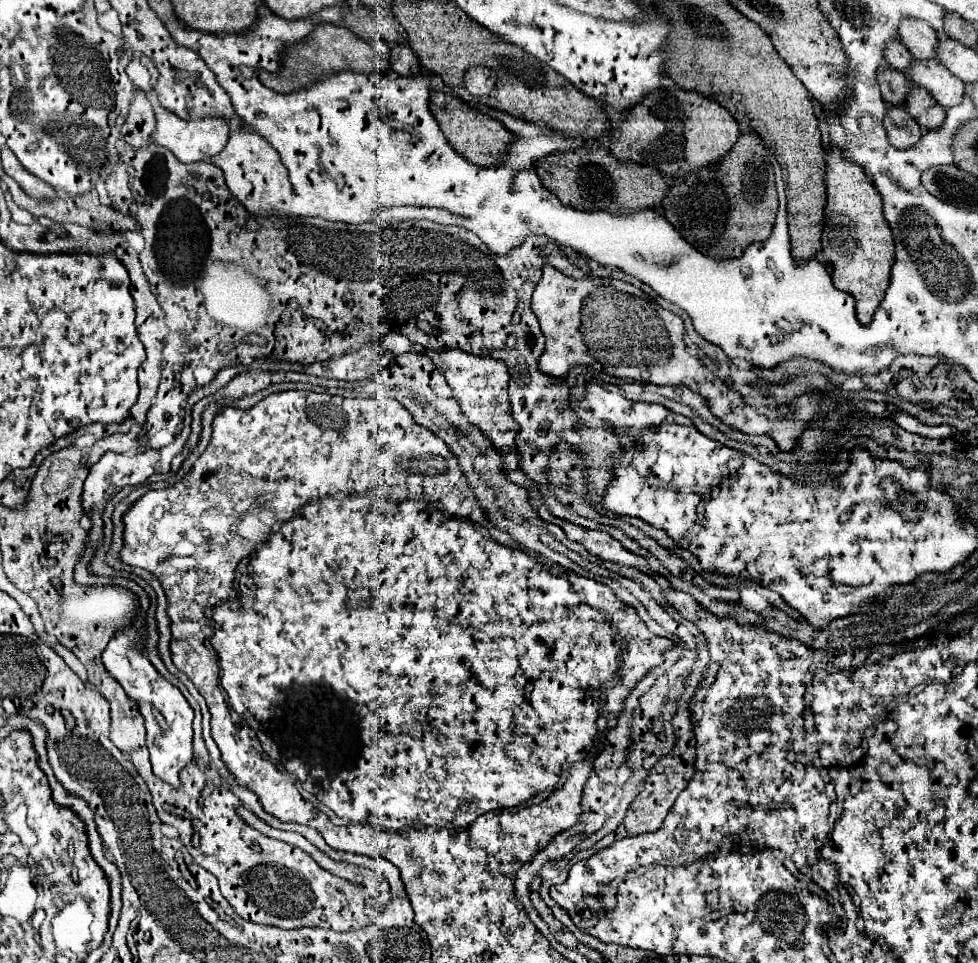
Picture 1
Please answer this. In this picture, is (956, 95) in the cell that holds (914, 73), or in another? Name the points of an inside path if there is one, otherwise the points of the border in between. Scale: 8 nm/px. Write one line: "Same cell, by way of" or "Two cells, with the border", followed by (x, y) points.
Same cell, by way of (936, 82)

